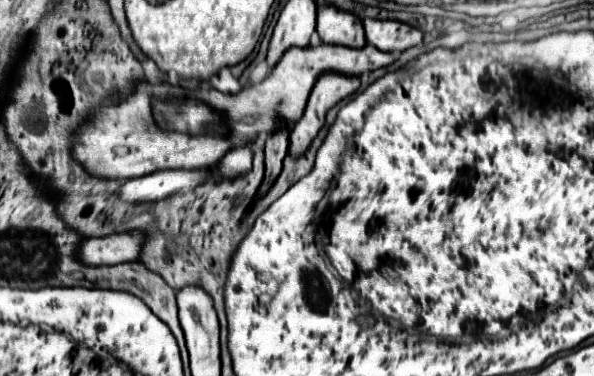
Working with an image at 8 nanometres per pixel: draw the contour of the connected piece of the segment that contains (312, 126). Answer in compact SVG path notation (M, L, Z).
M332 70L322 72L310 92L302 118L292 126L288 152L292 152L294 156L304 154L304 150L310 146L310 142L322 128L328 108L332 108L338 100L356 92L358 86L360 86L358 76L346 76Z

